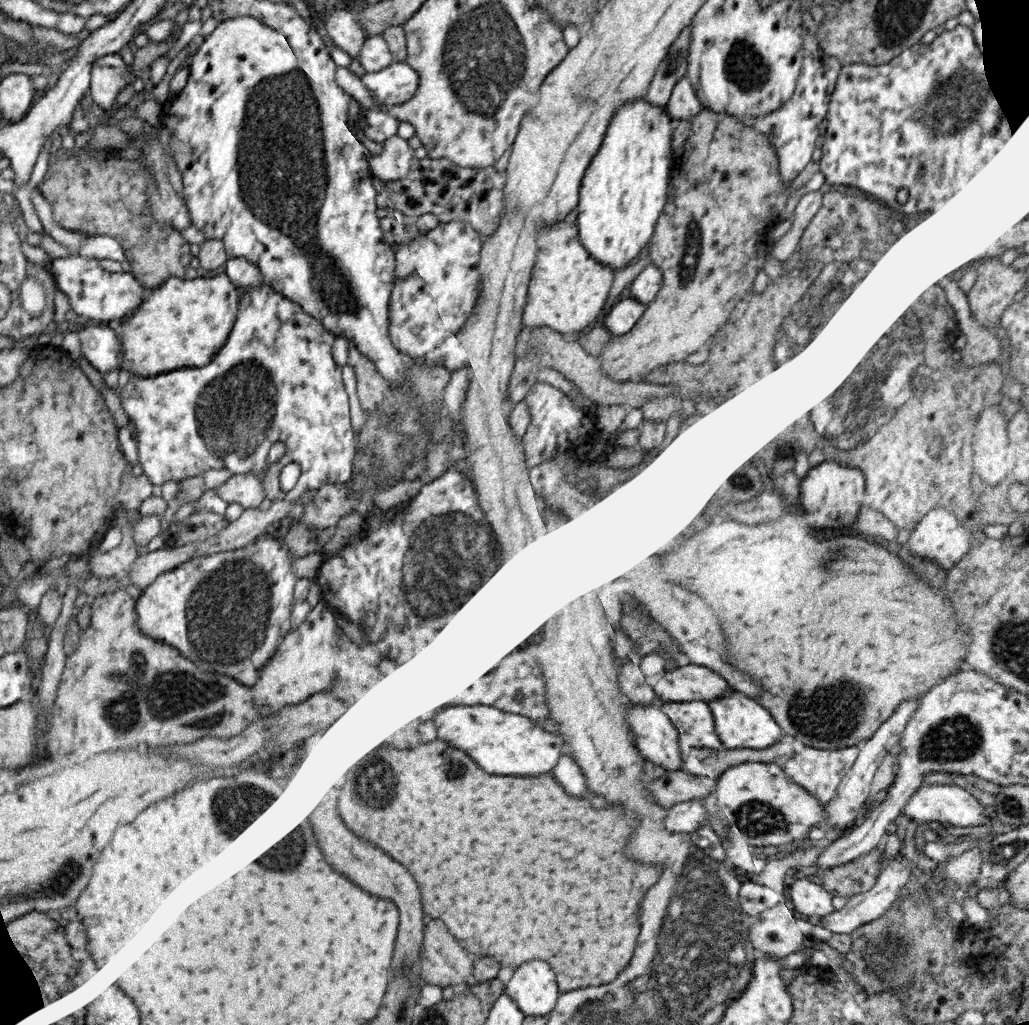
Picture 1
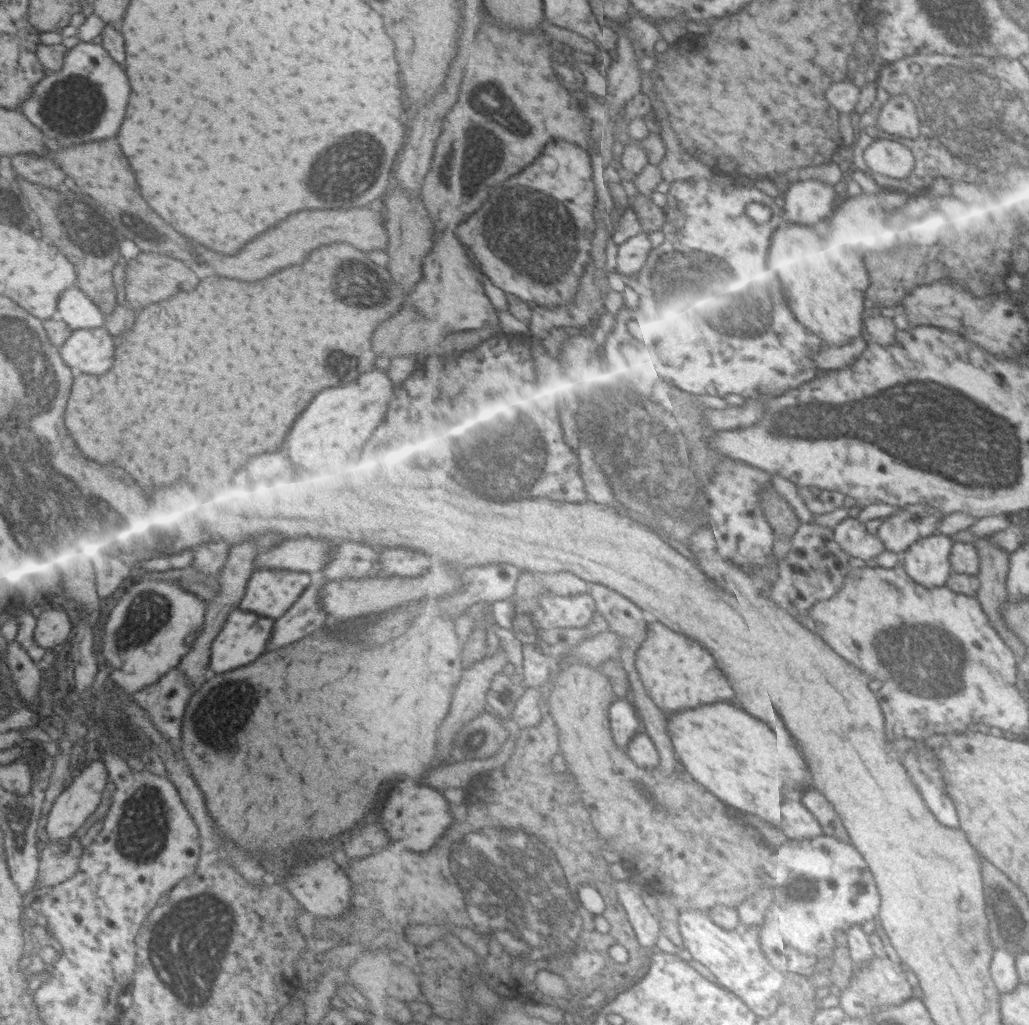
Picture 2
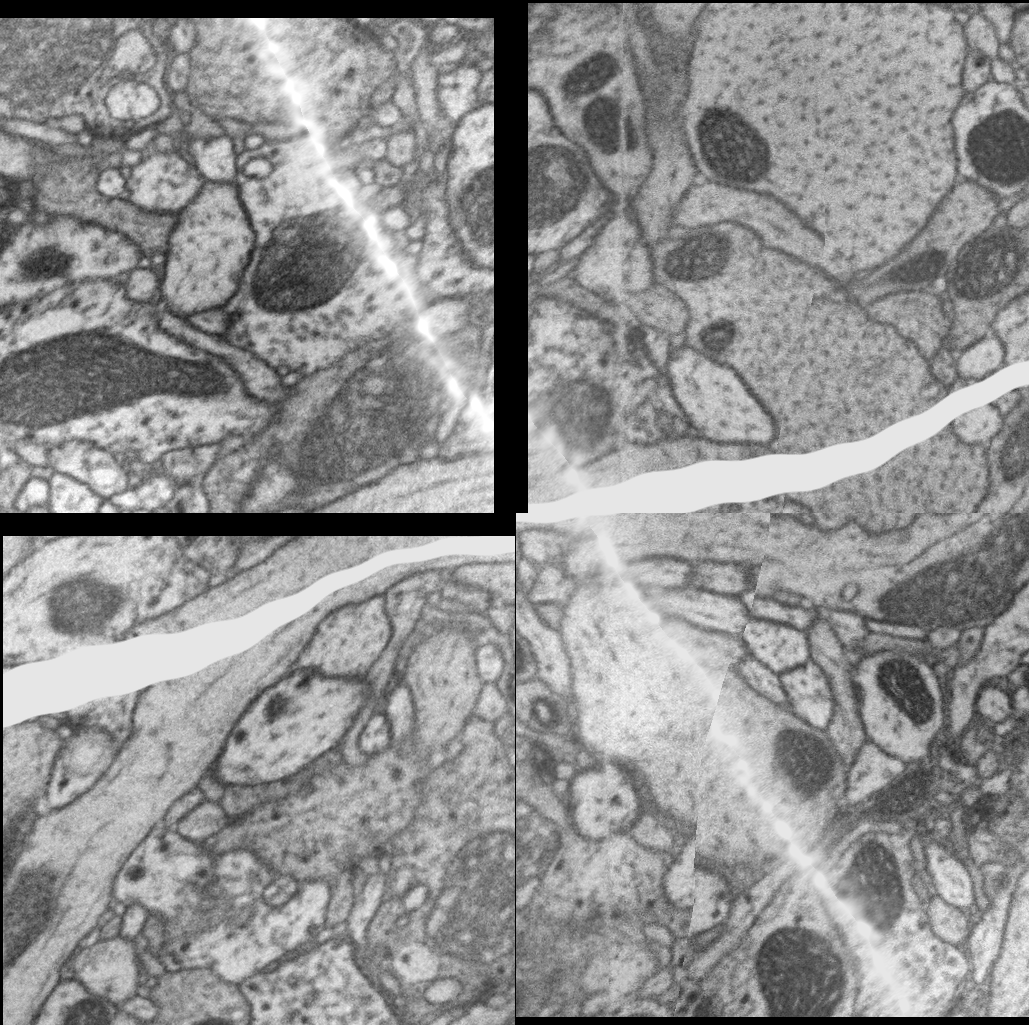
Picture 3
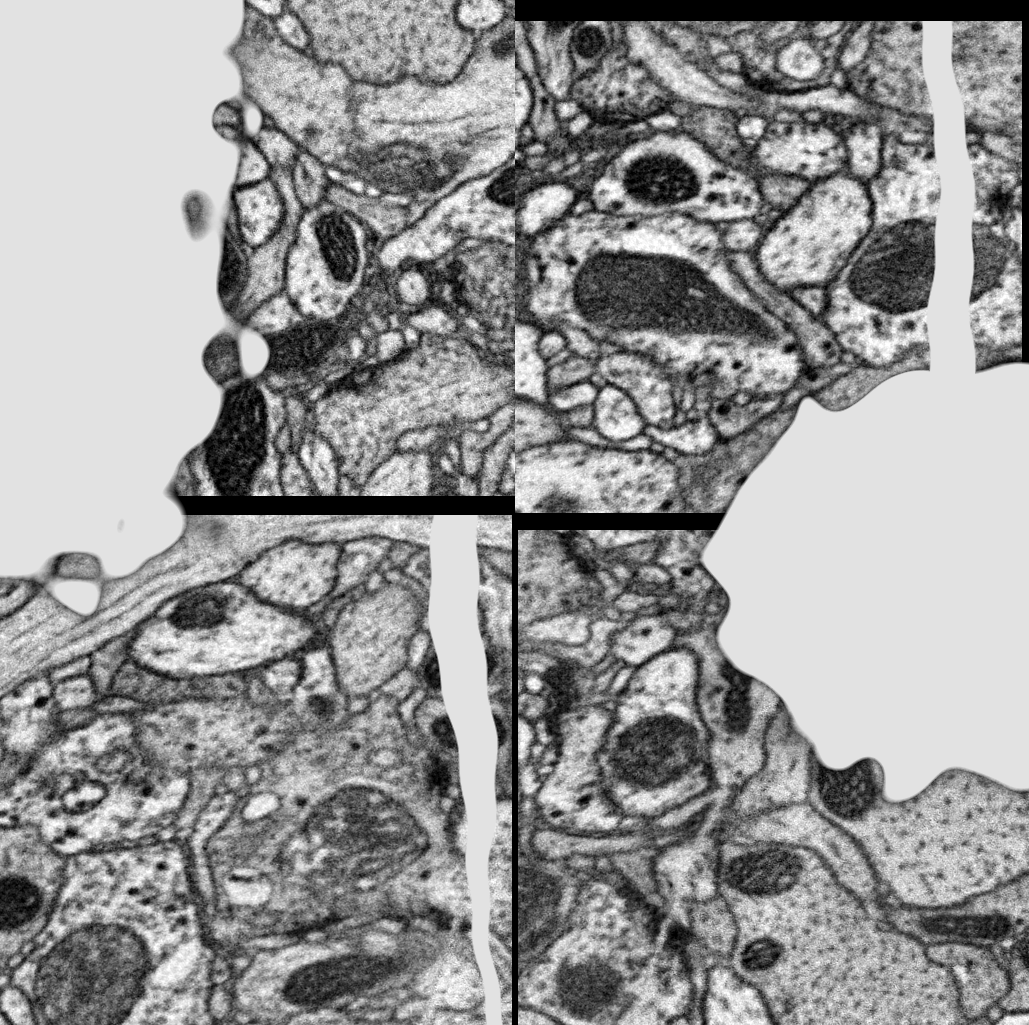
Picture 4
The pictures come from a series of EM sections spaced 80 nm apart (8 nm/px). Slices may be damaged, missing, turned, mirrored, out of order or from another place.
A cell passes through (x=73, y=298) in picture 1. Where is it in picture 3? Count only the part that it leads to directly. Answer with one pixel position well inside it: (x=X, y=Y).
(x=162, y=182)

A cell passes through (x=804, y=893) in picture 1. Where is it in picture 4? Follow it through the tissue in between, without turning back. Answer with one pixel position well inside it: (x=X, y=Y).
(x=414, y=289)

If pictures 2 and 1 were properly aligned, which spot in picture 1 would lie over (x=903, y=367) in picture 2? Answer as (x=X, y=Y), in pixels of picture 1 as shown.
(x=238, y=216)

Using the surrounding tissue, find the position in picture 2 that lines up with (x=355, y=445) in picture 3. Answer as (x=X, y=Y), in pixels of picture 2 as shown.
(x=665, y=495)

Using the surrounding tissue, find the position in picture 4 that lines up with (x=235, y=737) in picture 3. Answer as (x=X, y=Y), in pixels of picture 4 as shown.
(x=146, y=624)

